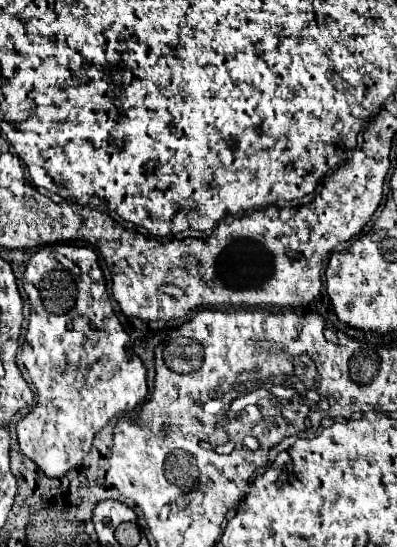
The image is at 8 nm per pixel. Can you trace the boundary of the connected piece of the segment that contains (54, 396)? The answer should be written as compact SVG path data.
M72 244L42 246L28 262L24 272L24 290L30 300L28 330L22 344L22 362L36 386L36 406L16 424L20 450L50 476L66 476L90 452L92 438L112 418L136 412L148 394L146 366L128 348L128 334L114 314L106 292L106 280L92 248Z

